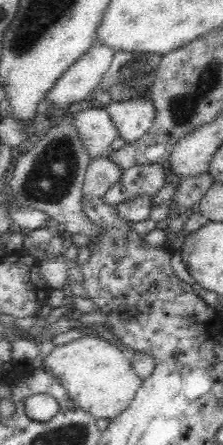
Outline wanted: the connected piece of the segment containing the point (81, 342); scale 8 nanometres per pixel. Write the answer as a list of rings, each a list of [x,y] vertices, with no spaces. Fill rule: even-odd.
[[[83,335],[65,345],[56,346],[42,361],[43,371],[51,373],[65,387],[70,399],[96,419],[115,418],[121,414],[137,394],[143,379],[133,370],[132,361],[118,347],[103,337]]]

